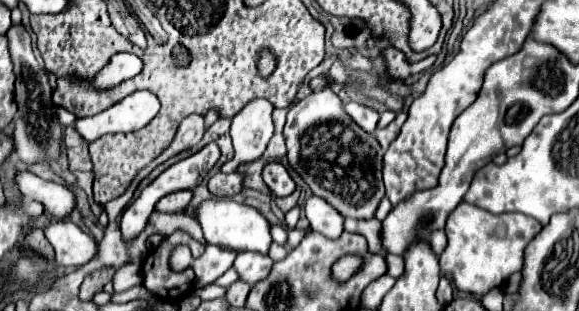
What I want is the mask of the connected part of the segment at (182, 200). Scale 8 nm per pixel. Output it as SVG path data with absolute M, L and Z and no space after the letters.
M175 191L175 193L169 193L165 195L159 203L157 203L157 211L163 211L163 213L181 213L181 209L185 209L189 205L193 197L193 191Z

